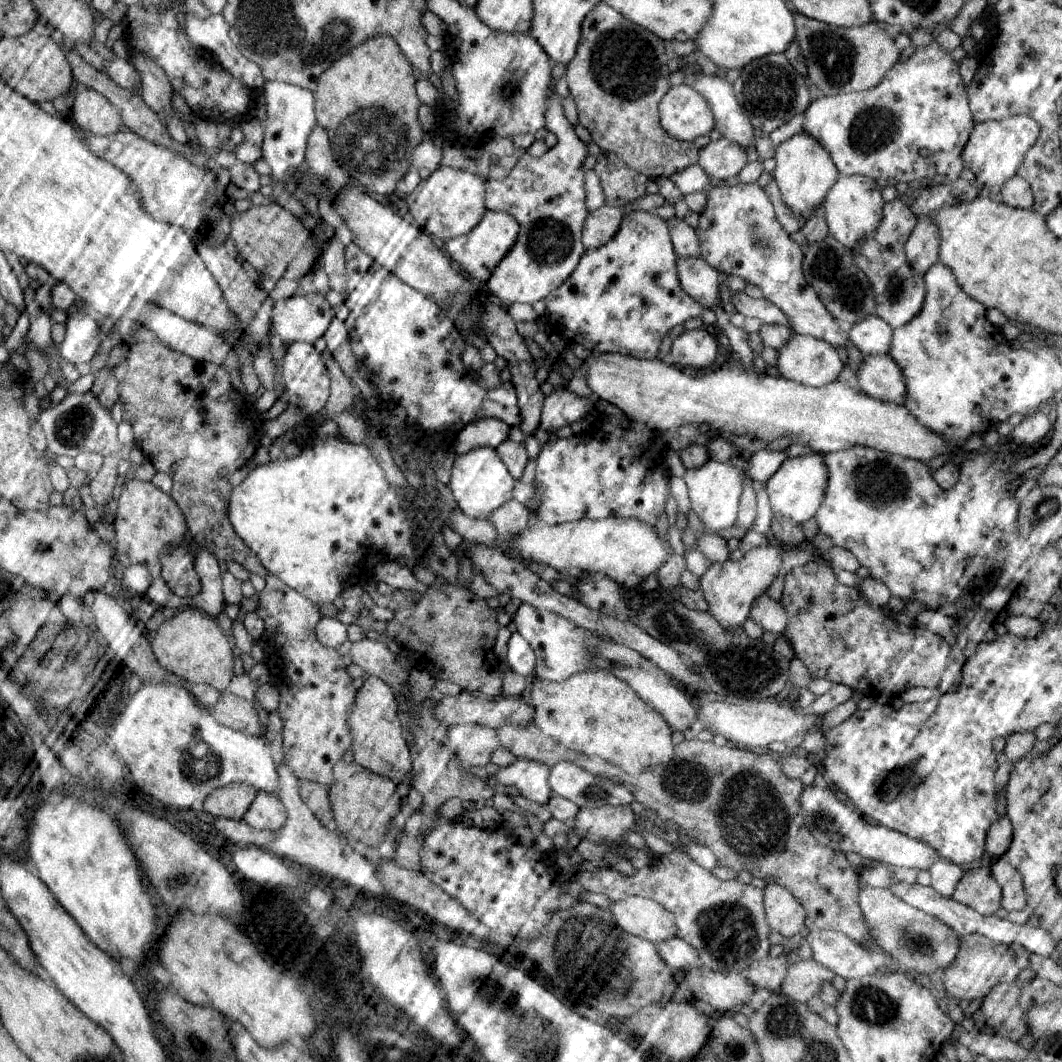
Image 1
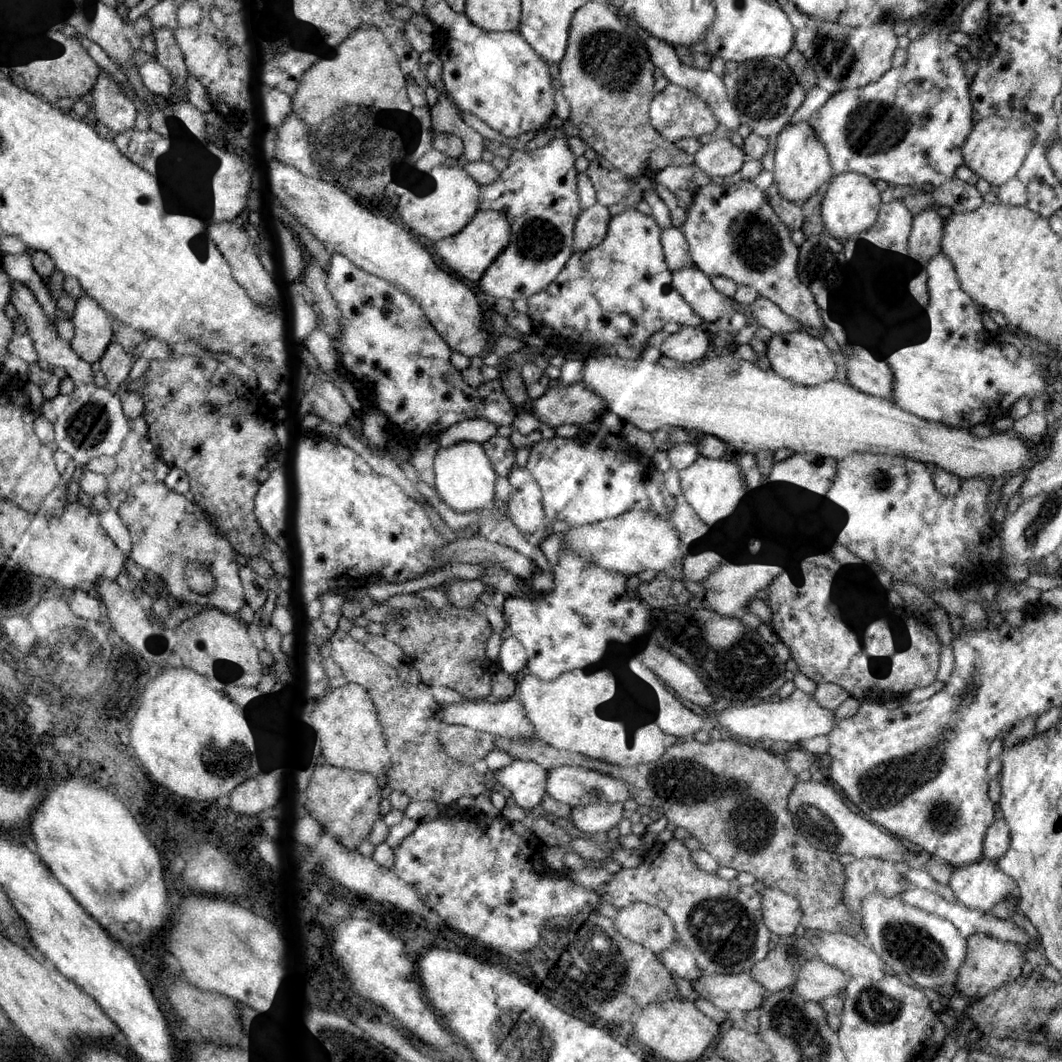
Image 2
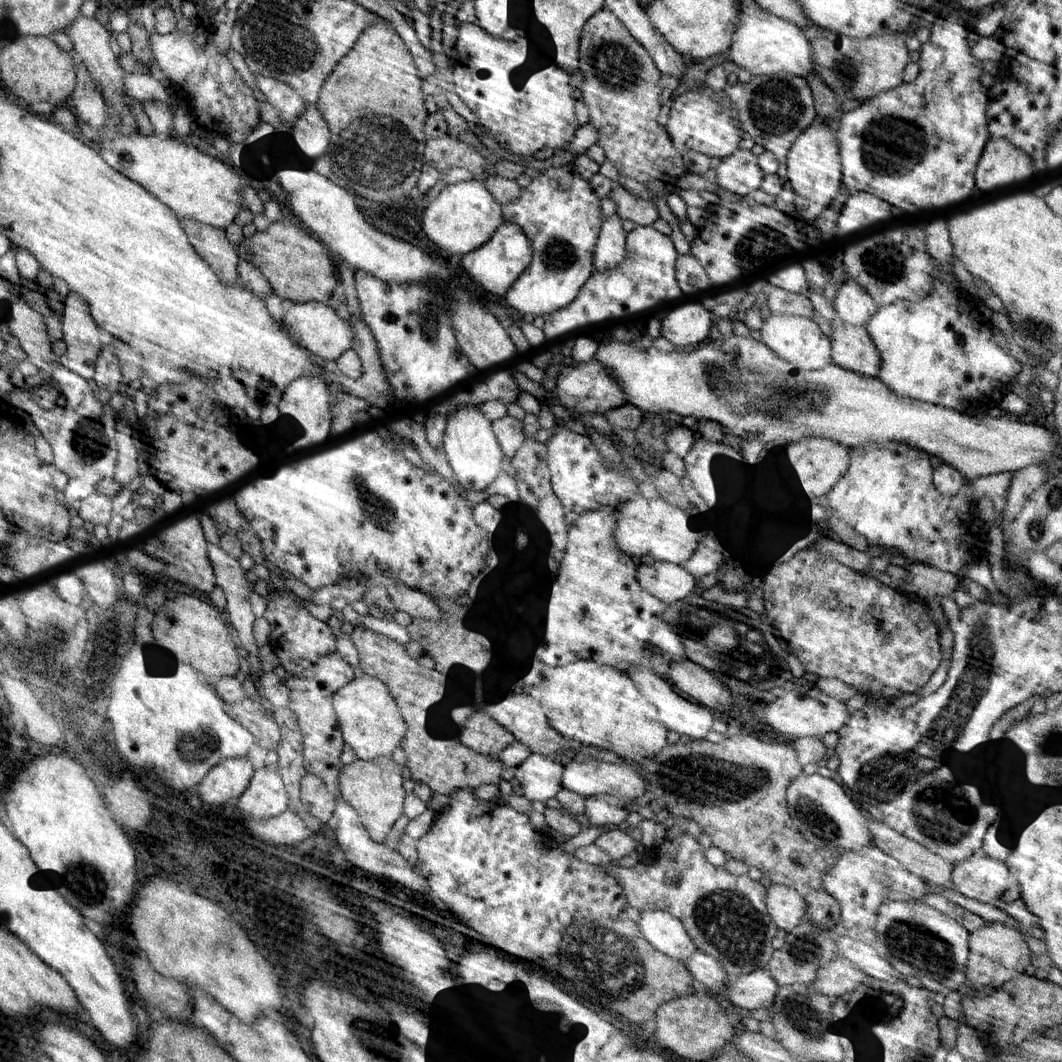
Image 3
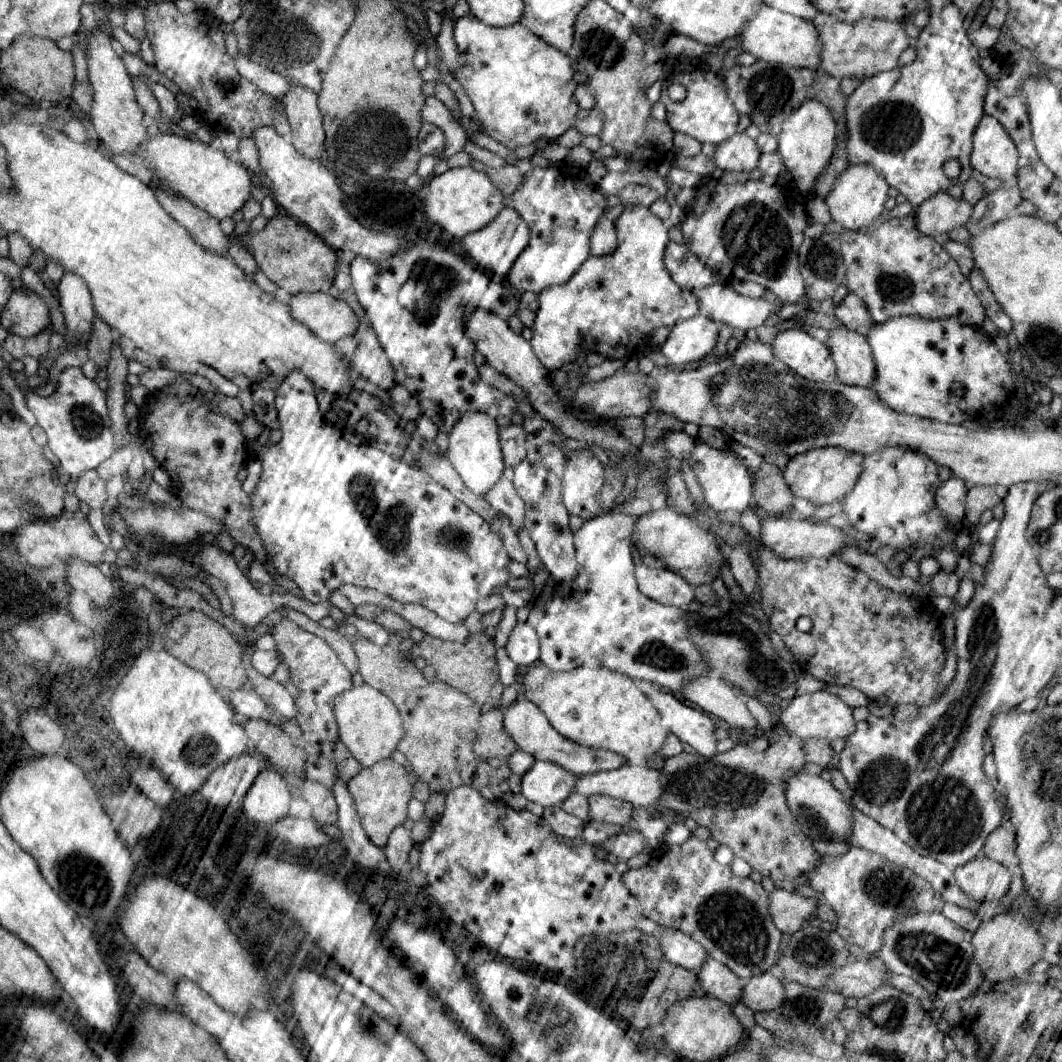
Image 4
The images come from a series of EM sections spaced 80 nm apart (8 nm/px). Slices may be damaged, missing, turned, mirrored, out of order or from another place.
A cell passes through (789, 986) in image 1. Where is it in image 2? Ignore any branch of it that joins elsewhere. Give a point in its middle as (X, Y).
(816, 980)

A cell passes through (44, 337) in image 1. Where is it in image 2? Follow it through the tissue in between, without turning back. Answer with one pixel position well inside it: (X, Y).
(21, 268)

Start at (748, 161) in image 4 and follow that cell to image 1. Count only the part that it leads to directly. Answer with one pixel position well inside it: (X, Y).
(723, 159)

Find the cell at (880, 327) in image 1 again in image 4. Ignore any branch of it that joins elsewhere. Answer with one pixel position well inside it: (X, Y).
(852, 310)

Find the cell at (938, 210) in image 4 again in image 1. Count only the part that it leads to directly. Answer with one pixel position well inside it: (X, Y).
(923, 249)

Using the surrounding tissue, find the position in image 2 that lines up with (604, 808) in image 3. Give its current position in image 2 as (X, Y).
(596, 813)

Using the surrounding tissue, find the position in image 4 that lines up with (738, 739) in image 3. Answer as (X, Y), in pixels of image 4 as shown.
(740, 744)

